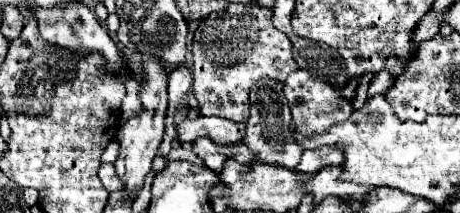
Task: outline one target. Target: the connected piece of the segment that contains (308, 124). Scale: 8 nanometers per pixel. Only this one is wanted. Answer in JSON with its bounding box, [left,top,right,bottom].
[283,71,353,137]

